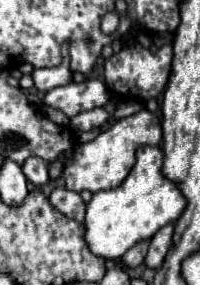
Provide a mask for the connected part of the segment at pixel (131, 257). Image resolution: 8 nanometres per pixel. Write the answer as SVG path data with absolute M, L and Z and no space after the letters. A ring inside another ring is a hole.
M150 239L140 241L140 243L136 243L132 249L128 249L128 251L124 253L124 257L122 257L124 265L128 265L128 267L138 267L140 263L144 263L144 257L146 257L146 251L148 251L148 245L150 245Z

